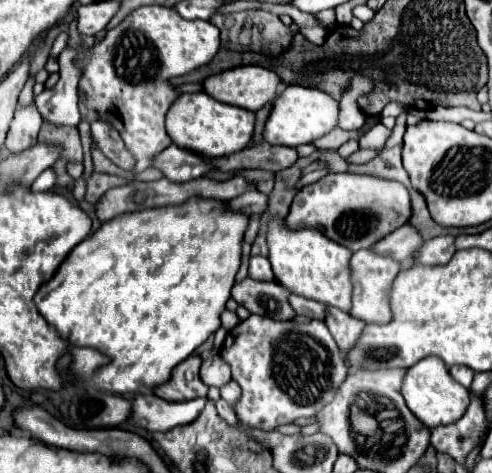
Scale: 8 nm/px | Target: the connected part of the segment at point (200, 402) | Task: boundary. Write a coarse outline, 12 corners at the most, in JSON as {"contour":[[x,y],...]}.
{"contour":[[138,394],[132,422],[168,432],[194,422],[208,398],[166,402]]}

